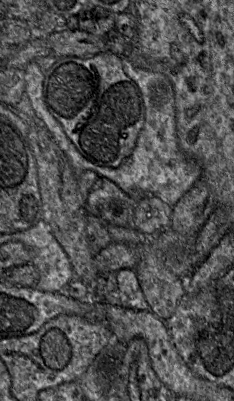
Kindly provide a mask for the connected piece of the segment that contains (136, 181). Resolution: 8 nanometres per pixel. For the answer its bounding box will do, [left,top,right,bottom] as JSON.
[67,58,201,207]

